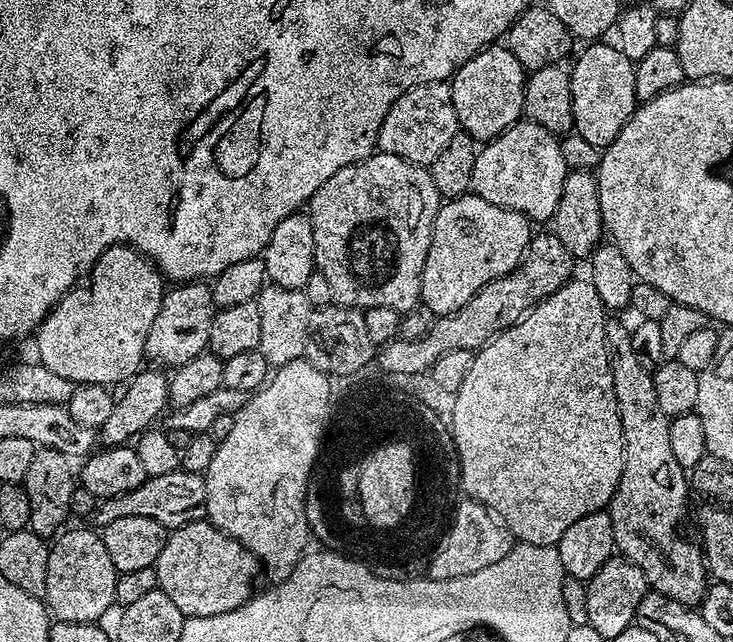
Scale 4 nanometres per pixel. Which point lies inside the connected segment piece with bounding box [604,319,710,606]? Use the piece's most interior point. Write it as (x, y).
(651, 499)

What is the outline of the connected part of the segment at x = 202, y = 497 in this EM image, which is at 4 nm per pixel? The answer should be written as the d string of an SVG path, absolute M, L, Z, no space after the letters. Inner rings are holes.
M177 470L170 474L150 476L138 486L138 490L130 490L130 494L118 494L114 498L103 501L94 513L94 520L100 526L114 522L114 518L154 518L163 528L169 530L180 528L195 520L205 519L206 482L198 472Z

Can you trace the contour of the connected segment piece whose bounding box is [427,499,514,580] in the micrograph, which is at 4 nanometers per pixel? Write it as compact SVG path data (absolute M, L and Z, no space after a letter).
M477 500L463 504L456 519L456 527L452 530L444 547L429 566L427 575L433 580L460 579L466 574L478 574L478 570L486 570L486 566L494 566L494 562L502 562L506 554L514 547L514 537L503 523Z

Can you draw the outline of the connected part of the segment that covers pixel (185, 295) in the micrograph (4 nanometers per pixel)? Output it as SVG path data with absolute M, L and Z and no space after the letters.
M180 282L169 287L162 298L162 306L158 306L158 318L154 318L150 334L146 334L145 357L164 370L175 370L190 362L190 358L208 347L213 315L212 289L207 283Z

